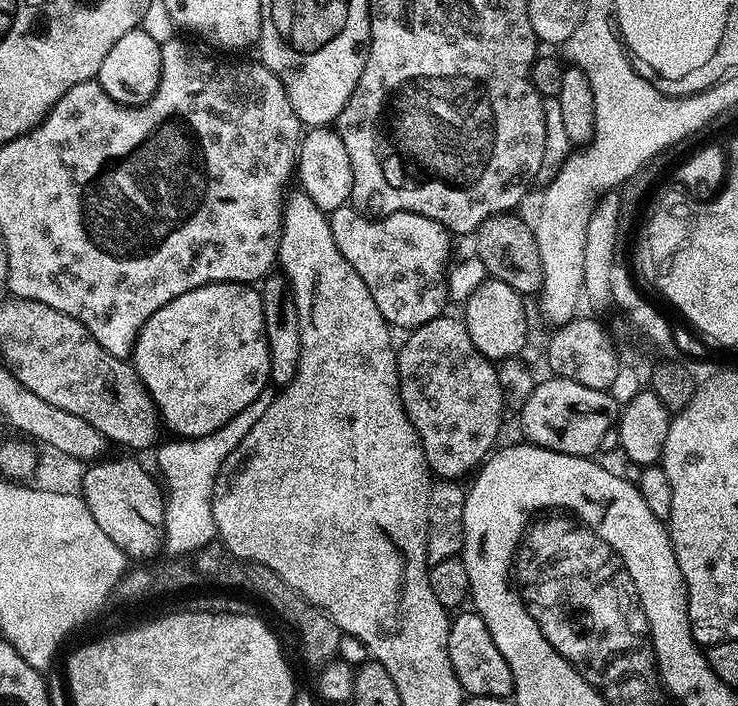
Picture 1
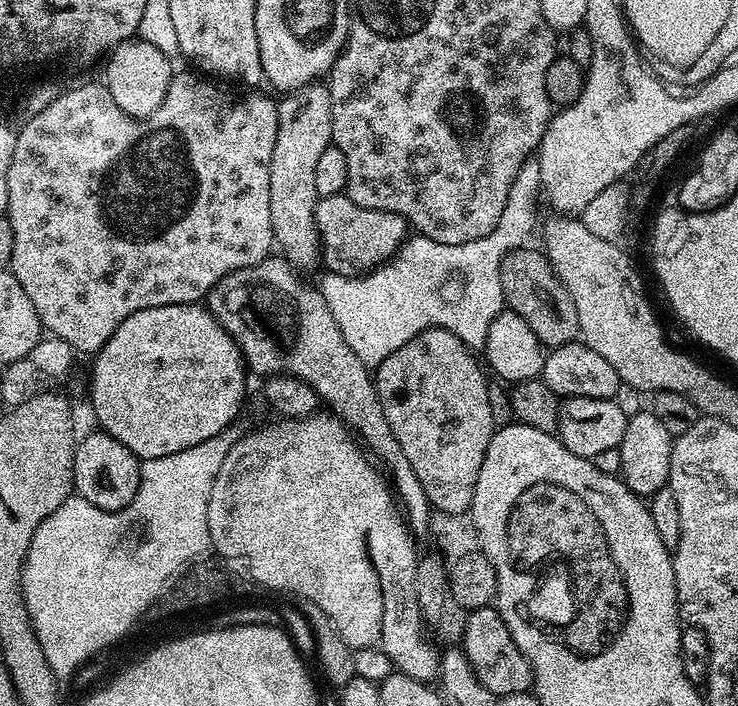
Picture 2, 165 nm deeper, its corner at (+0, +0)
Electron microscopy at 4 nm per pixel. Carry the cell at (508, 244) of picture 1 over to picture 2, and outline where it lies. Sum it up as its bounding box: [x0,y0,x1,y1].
[500,246,580,349]

